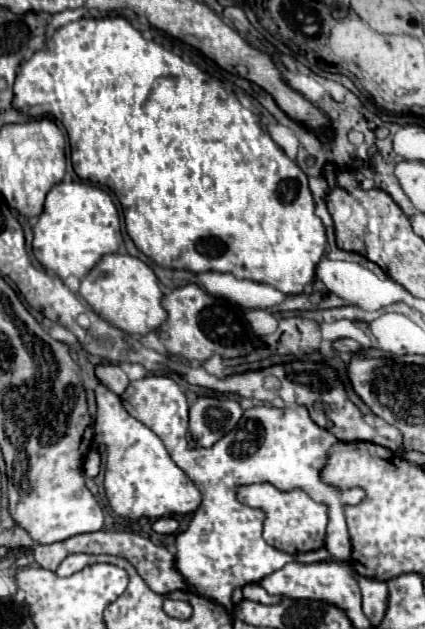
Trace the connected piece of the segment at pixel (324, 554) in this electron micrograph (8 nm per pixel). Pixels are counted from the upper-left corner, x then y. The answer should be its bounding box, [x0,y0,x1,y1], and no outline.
[295,548,333,564]

